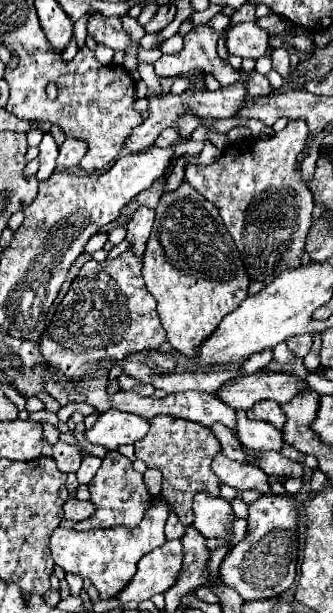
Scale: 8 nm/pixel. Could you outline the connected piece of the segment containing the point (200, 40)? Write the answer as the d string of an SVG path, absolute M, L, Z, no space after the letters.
M207 25L195 27L185 37L185 47L177 55L161 55L157 63L153 63L155 73L159 77L175 77L189 73L209 73L223 87L235 83L241 73L235 71L229 63L219 59L217 42L219 33L213 33Z

